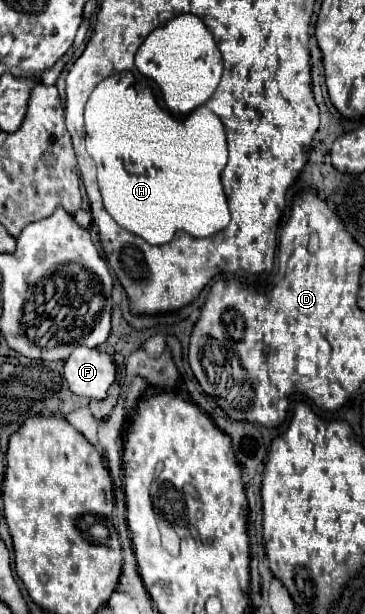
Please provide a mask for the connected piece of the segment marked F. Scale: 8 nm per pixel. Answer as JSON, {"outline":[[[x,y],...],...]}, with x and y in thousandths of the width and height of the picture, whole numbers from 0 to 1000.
{"outline":[[[211,564],[178,586],[173,616],[200,642],[282,651],[315,616],[315,590],[293,573]]]}

